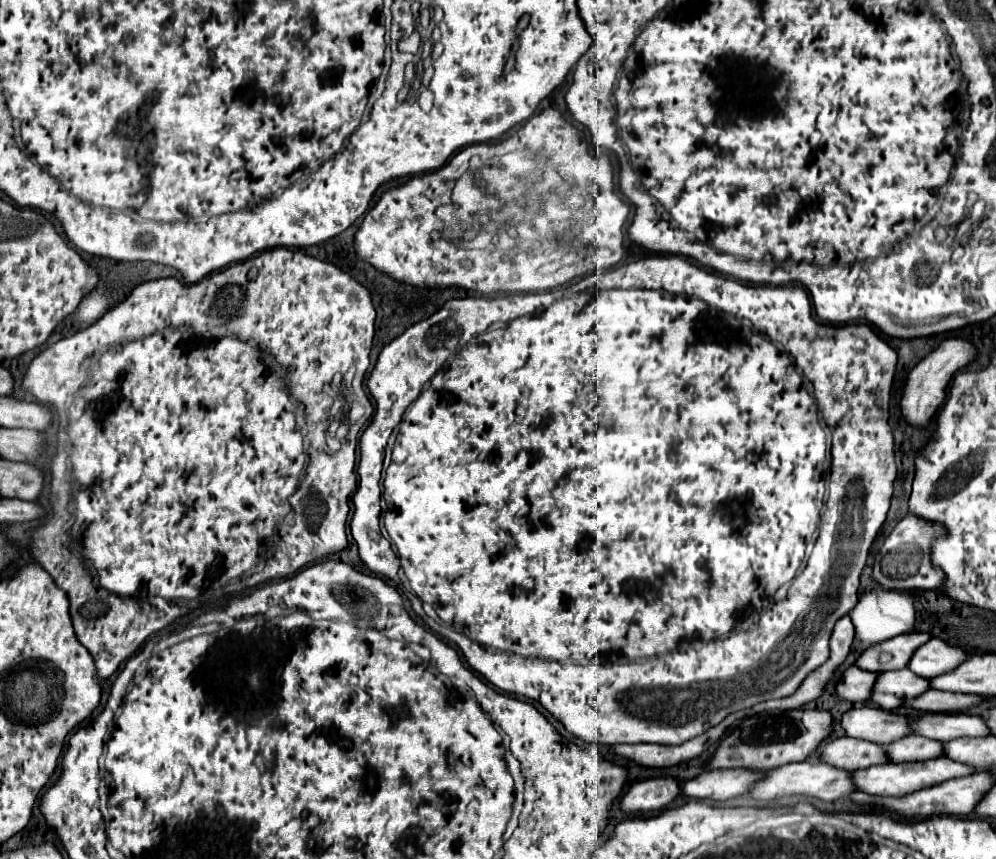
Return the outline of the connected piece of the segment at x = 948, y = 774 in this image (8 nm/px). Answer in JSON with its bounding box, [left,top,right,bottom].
[850,758,972,796]

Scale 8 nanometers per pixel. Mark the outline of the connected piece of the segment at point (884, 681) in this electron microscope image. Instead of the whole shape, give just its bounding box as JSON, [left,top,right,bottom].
[870,668,928,712]

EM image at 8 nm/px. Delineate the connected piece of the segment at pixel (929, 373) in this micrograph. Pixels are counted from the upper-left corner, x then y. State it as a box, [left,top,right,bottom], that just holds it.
[900,338,976,426]

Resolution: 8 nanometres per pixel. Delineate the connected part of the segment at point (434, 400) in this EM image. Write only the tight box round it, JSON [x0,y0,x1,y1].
[350,256,896,744]

